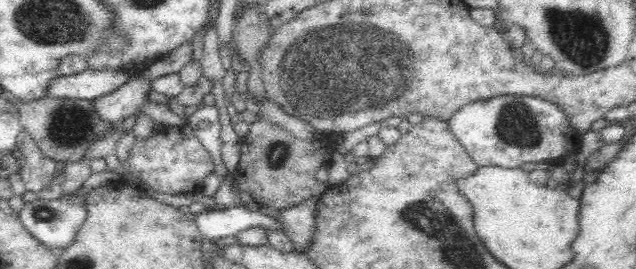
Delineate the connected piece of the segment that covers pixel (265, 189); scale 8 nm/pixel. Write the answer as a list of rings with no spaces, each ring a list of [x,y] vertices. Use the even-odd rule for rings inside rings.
[[[259,117],[250,125],[247,135],[243,137],[243,144],[240,163],[233,173],[233,177],[238,184],[238,188],[250,193],[260,206],[272,208],[276,211],[289,209],[307,201],[309,197],[319,200],[321,194],[327,188],[324,180],[319,177],[323,155],[331,151],[331,147],[327,145],[327,139],[325,139],[325,143],[321,143],[319,139],[317,141],[298,139],[289,134],[289,131],[271,124],[267,118]]]

